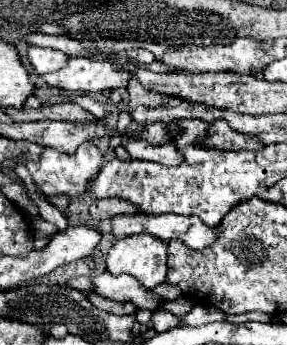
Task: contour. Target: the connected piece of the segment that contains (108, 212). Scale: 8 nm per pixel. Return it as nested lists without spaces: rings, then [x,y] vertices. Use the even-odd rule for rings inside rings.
[[[108,197],[108,199],[100,199],[96,203],[92,203],[90,207],[90,215],[92,219],[100,221],[100,219],[110,219],[114,215],[120,213],[138,213],[136,205],[132,205],[130,201],[124,201],[120,197]]]

